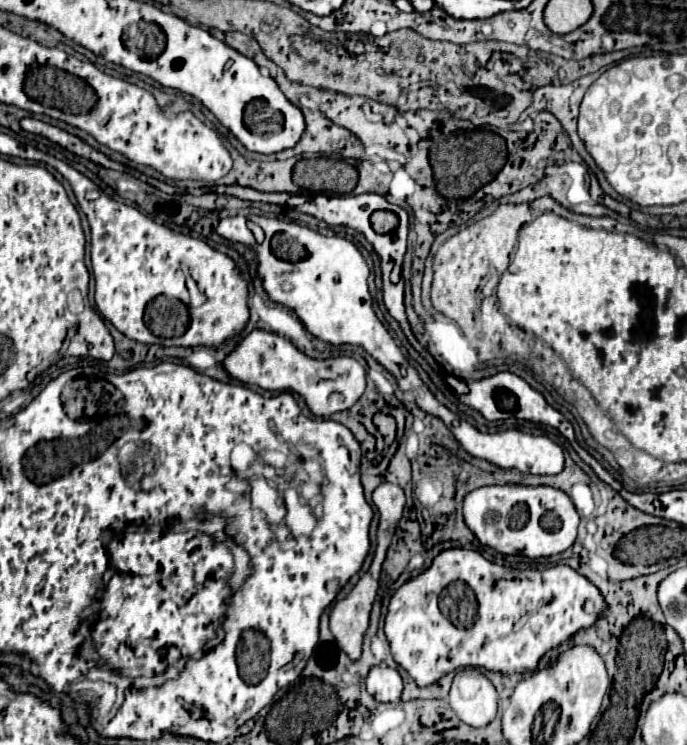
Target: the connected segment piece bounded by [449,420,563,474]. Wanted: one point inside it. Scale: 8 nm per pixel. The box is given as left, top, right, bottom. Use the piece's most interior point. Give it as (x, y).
(531, 454)

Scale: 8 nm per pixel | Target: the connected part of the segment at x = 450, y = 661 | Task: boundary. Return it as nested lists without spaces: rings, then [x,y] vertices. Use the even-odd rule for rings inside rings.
[[[449,548],[437,554],[429,568],[411,576],[389,600],[389,610],[385,616],[385,636],[391,644],[391,654],[395,662],[409,672],[417,686],[429,686],[443,674],[453,672],[463,666],[479,666],[485,670],[495,670],[503,674],[535,670],[539,658],[563,644],[579,628],[593,626],[597,614],[605,610],[605,600],[599,590],[581,574],[565,564],[558,564],[545,570],[511,570],[507,566],[493,564],[485,560],[475,550]],[[455,580],[465,580],[477,594],[477,620],[469,628],[457,628],[449,618],[439,612],[437,600],[441,590]]]

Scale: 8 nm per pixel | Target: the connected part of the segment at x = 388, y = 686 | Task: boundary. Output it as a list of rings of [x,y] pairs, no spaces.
[[[387,664],[373,666],[365,678],[367,692],[379,702],[395,702],[401,696],[403,680],[399,672]]]

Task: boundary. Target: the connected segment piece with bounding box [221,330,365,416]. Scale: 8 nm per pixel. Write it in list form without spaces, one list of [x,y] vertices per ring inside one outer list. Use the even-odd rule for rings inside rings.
[[[253,330],[239,340],[221,366],[233,380],[243,384],[255,384],[267,392],[293,390],[301,394],[315,416],[331,416],[333,412],[349,410],[365,392],[365,370],[355,358],[337,356],[324,360],[313,359],[297,350],[285,336],[271,334],[267,330]]]

